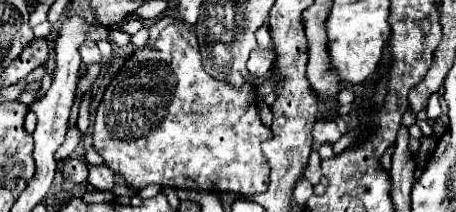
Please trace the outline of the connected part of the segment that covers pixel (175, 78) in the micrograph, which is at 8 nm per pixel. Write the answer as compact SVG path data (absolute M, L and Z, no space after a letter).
M166 16L150 26L148 44L134 52L106 88L92 128L94 148L98 148L106 166L112 172L120 172L126 184L136 190L148 184L160 184L176 190L236 192L240 196L260 194L270 182L270 164L262 156L260 144L270 140L272 132L260 122L254 100L254 86L244 84L236 90L206 74L200 62L196 34L182 20Z

